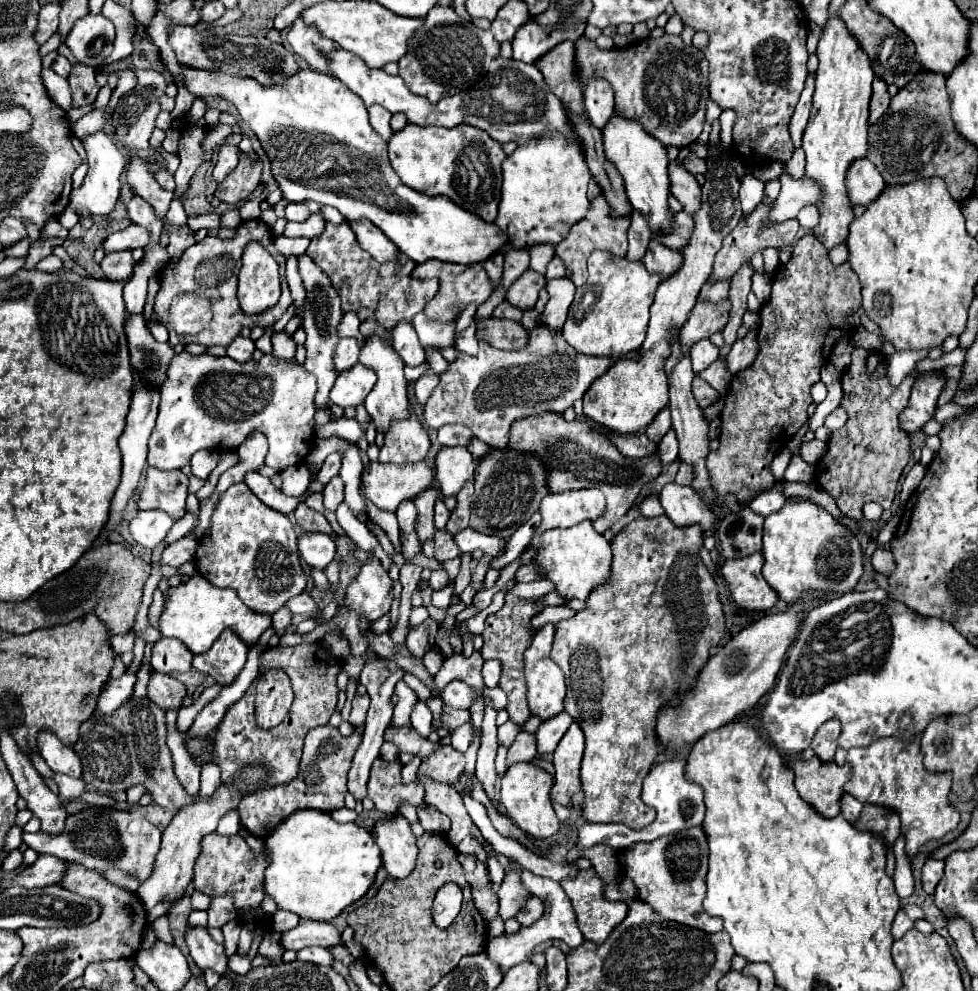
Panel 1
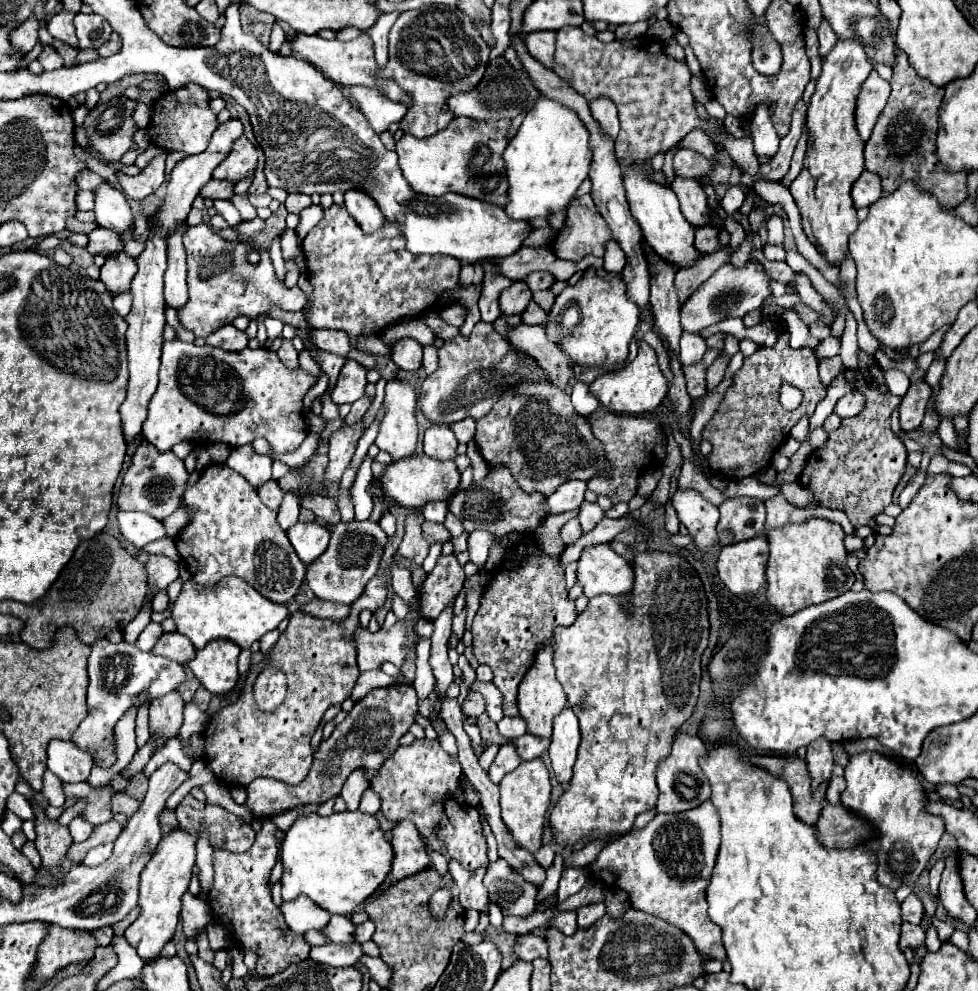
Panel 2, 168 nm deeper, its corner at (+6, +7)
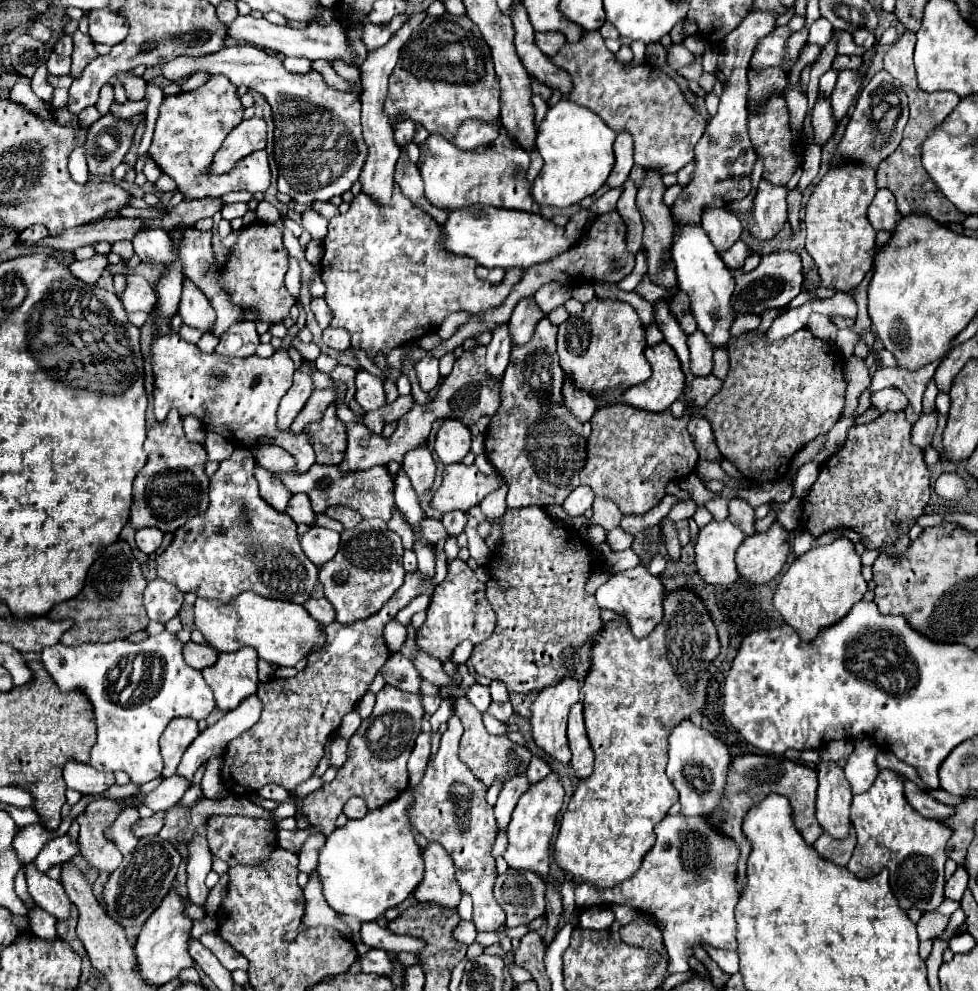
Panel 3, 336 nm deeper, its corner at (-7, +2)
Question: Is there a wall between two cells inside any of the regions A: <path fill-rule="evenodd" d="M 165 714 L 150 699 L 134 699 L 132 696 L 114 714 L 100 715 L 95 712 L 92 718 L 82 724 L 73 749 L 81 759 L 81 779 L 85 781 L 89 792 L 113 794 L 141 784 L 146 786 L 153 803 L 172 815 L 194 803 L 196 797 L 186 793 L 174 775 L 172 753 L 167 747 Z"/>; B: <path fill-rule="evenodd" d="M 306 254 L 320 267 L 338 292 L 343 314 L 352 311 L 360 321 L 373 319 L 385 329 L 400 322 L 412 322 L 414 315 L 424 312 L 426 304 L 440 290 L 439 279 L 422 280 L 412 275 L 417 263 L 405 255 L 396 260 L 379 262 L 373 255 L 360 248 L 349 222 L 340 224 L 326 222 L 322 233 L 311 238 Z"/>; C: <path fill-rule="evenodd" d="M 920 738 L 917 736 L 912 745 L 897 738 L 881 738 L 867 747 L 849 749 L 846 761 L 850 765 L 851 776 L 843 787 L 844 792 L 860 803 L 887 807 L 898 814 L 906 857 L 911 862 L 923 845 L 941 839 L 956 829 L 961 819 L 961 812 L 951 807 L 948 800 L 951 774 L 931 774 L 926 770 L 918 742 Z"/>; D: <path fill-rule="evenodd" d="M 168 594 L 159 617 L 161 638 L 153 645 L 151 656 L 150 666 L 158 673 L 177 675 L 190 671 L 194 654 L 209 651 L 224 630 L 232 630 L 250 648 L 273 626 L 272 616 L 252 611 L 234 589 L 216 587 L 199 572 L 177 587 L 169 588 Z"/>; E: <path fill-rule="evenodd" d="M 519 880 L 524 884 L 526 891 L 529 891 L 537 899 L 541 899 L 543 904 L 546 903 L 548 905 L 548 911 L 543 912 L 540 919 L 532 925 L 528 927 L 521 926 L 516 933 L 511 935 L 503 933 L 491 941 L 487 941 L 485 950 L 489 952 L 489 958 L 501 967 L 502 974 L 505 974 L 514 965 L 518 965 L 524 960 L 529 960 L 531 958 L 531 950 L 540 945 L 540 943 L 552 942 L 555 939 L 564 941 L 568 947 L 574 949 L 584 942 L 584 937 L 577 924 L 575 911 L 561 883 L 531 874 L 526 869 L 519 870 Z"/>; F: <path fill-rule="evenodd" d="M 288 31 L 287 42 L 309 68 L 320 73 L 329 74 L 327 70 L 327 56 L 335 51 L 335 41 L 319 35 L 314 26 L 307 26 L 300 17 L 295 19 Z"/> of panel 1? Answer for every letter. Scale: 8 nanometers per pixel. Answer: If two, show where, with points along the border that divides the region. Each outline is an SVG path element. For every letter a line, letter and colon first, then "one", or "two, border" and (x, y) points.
A: one
B: one
C: one
D: two, border (161, 636), (177, 638), (193, 654)
E: one
F: one

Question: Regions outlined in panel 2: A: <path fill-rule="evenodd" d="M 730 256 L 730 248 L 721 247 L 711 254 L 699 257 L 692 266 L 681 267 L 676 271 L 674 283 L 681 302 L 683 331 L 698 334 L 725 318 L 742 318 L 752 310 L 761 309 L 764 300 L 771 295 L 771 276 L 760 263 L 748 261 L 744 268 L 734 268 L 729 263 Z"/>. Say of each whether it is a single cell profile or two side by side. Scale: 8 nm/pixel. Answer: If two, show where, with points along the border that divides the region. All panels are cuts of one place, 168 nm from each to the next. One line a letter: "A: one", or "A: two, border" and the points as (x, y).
A: two, border (728, 263), (724, 263), (681, 303)

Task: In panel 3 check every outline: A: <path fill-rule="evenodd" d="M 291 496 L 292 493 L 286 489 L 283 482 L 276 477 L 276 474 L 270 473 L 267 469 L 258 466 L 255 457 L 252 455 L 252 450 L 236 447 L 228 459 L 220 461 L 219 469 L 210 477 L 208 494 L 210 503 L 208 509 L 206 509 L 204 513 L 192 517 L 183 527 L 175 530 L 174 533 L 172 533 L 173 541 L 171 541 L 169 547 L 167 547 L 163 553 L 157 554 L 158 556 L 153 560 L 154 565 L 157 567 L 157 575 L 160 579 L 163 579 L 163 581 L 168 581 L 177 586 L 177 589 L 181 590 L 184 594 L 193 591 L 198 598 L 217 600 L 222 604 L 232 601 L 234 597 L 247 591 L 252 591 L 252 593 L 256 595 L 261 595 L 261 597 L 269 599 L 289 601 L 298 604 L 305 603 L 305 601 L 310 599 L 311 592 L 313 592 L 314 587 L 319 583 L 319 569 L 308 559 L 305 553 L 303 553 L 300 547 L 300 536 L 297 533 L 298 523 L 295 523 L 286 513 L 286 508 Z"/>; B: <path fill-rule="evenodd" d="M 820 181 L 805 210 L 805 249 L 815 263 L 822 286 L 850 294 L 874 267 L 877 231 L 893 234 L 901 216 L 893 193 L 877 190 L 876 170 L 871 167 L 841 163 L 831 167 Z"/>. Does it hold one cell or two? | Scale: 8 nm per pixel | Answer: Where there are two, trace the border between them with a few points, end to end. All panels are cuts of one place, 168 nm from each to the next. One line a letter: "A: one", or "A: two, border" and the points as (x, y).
A: two, border (257, 465), (253, 470), (253, 474), (257, 482), (259, 494), (273, 508), (285, 512)
B: two, border (878, 190), (868, 205), (866, 212), (869, 223), (877, 230)

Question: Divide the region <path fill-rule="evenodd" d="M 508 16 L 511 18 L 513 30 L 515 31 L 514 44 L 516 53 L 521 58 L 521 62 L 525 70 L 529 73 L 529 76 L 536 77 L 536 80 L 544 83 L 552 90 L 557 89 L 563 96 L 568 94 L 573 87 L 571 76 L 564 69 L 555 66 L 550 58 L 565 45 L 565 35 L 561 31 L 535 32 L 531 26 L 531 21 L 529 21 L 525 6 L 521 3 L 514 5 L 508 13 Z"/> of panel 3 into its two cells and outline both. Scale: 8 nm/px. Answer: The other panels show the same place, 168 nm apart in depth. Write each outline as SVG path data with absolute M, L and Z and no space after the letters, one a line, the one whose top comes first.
M516 4L508 13L515 31L514 44L516 53L529 76L544 83L552 90L558 90L563 96L571 91L573 84L571 76L564 69L560 69L551 61L550 57L538 49L535 43L535 30L531 26L528 14L523 4Z
M561 31L536 32L534 36L538 49L547 57L553 57L566 43Z

